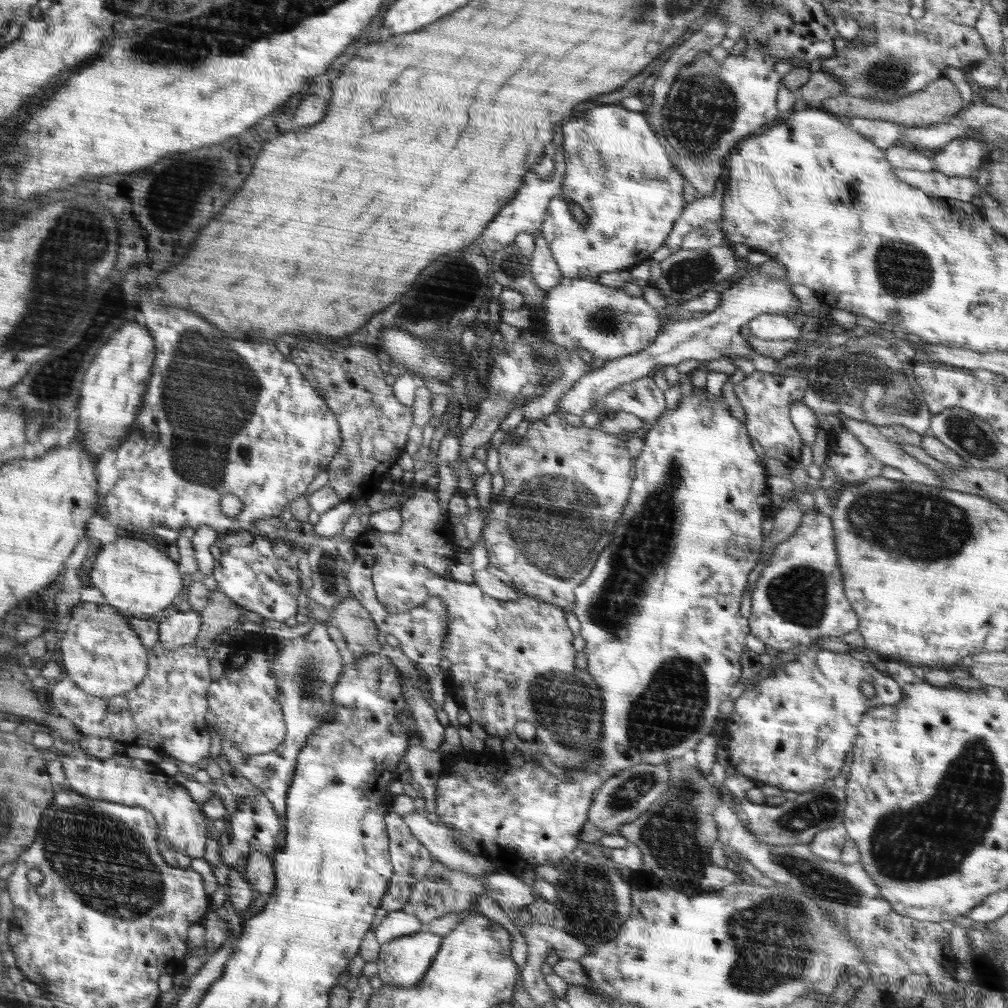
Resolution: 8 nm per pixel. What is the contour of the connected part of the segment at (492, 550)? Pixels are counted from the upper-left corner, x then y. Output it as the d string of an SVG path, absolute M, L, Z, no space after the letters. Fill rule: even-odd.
M551 413L542 417L538 421L529 424L526 436L520 442L508 442L504 440L499 444L498 474L504 477L505 486L498 494L491 507L492 512L483 524L482 535L484 535L484 545L488 550L488 562L500 568L504 573L510 575L510 586L522 591L525 595L530 595L541 601L553 604L563 610L569 610L575 603L574 588L578 586L591 572L593 566L602 550L610 544L614 536L614 528L622 516L622 510L628 502L633 480L633 462L630 457L627 443L618 439L615 434L608 434L602 431L602 427L588 428L585 425L573 426L566 422L556 413Z

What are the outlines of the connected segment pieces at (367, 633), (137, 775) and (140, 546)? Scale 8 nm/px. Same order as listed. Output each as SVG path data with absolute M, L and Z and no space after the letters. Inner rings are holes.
M346 597L330 611L332 625L339 628L347 642L347 649L354 654L355 660L365 656L366 653L381 652L381 644L378 641L379 630L372 620L370 613L354 597Z
M74 749L62 754L62 768L70 790L94 800L112 801L145 808L152 813L158 824L158 837L165 846L182 852L190 858L203 860L208 842L205 814L192 799L184 785L178 784L173 776L164 773L156 763L136 763L127 758L110 757L99 759L85 751Z
M122 531L120 538L106 544L95 560L90 572L91 584L100 588L109 605L132 617L151 618L179 601L187 589L184 586L187 578L182 576L176 561L156 548L156 544L134 539L127 531Z

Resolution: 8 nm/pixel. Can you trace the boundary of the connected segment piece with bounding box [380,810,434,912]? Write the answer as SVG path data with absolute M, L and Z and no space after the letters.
M389 811L385 813L386 832L389 838L389 853L391 856L393 873L388 882L388 890L380 900L380 906L386 911L396 912L406 907L412 885L426 878L426 872L433 864L433 856L429 850L414 837L410 827L402 819L402 815Z

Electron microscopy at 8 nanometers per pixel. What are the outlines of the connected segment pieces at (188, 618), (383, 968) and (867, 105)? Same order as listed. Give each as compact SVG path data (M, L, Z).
M177 611L159 622L158 643L167 650L175 650L194 643L200 630L200 616L196 611Z
M426 929L417 934L404 936L390 943L382 944L377 958L374 960L378 965L378 976L380 976L383 984L392 986L392 988L412 988L418 986L420 980L424 978L424 974L434 957L438 954L438 949L442 944L442 937L432 934Z
M946 76L940 77L940 80L928 83L924 89L918 92L896 99L888 99L888 101L878 101L878 99L870 99L870 97L855 97L844 93L843 95L828 98L822 102L823 110L835 115L886 120L910 127L929 127L940 123L953 122L954 116L963 107L964 104L962 103L958 87L950 79L948 80Z

